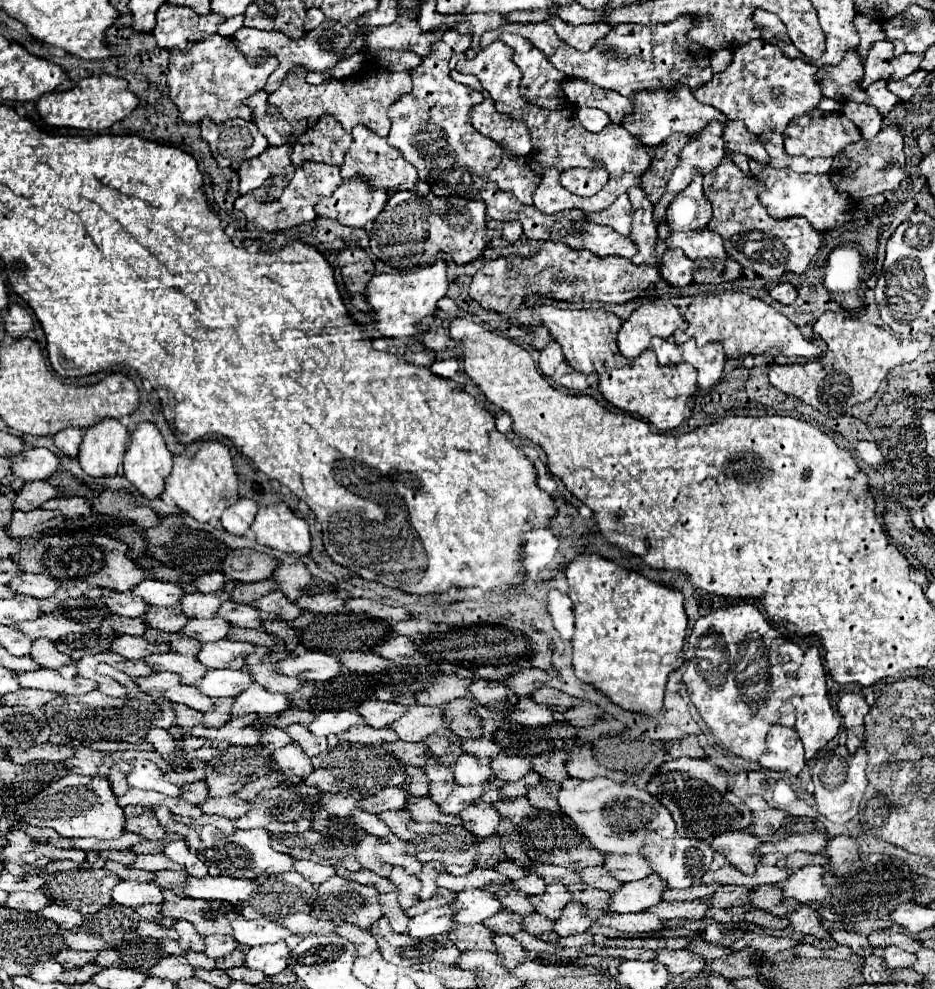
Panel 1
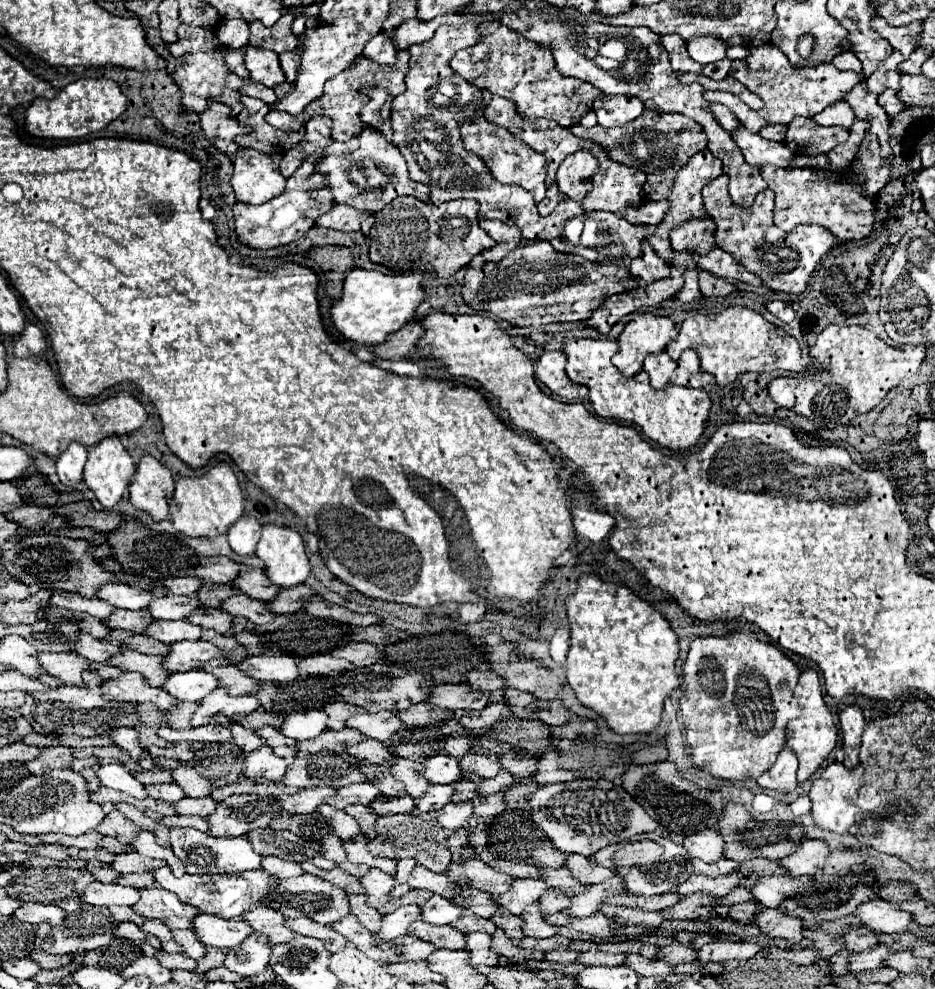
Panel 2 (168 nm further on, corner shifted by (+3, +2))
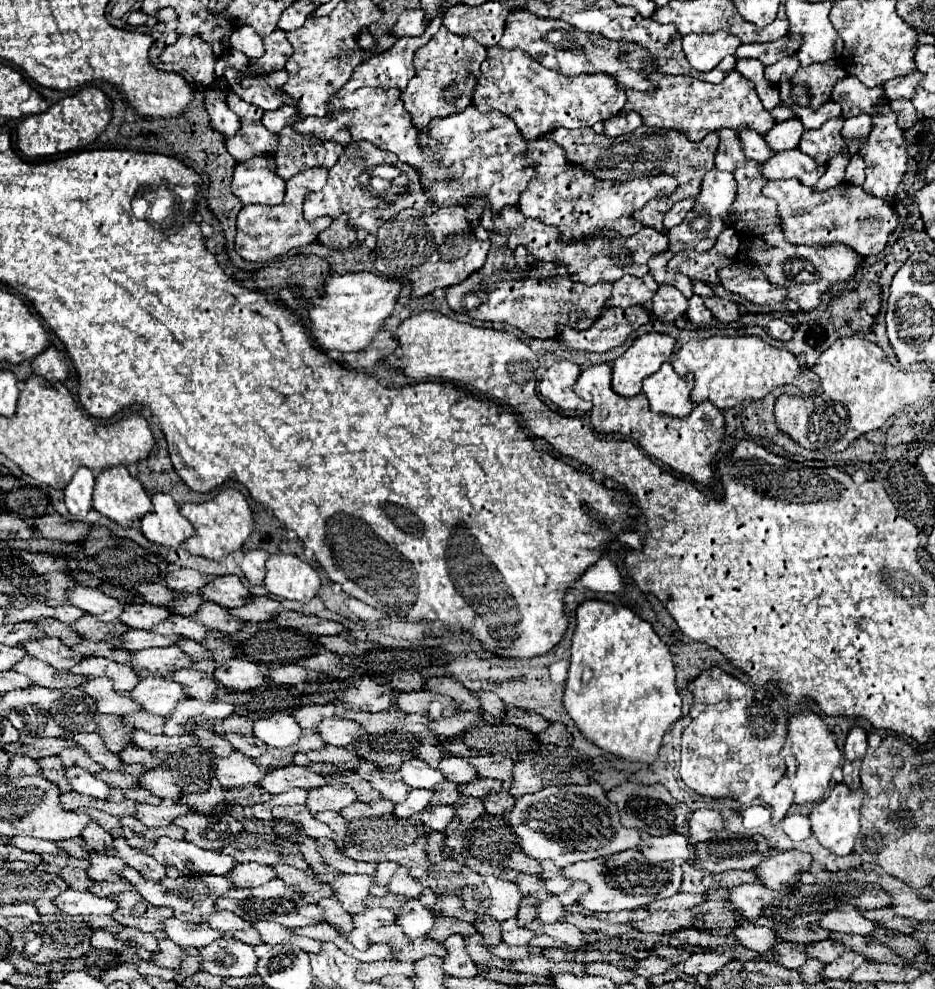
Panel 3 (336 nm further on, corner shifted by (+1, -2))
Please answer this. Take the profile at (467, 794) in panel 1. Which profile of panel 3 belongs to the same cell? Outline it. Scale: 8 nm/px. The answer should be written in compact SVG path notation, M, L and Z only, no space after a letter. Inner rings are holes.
M411 790L407 800L395 806L395 814L397 816L419 816L425 808L431 806L431 798L433 794L429 790Z

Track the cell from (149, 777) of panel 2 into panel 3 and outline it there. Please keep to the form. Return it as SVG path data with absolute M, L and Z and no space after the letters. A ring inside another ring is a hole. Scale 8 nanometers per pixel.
M131 764L119 772L107 772L107 770L99 772L99 776L101 780L109 782L113 788L133 788L133 786L139 786L139 780L145 772L147 770L141 764Z

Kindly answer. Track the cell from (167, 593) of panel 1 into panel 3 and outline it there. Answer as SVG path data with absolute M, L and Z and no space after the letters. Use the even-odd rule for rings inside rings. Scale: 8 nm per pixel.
M75 586L73 590L69 590L69 604L97 616L101 622L113 622L125 610L125 604L121 604L117 598L111 598L101 590L87 586Z

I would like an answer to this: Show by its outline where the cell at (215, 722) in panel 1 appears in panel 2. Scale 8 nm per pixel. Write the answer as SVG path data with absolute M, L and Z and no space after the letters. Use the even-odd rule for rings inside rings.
M179 702L175 708L165 710L165 718L167 718L167 726L171 728L189 728L189 718L191 714L197 710L197 704L187 704L187 702Z

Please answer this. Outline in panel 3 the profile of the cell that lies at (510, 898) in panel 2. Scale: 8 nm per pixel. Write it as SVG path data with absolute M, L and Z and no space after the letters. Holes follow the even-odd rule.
M487 876L483 882L487 890L479 894L467 892L463 896L465 900L463 906L475 914L489 914L499 922L513 918L519 910L519 902L525 898L519 886L515 882L507 882L495 876Z

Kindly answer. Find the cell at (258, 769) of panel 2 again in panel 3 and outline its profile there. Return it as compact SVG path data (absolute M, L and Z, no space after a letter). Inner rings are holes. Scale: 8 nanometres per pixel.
M233 752L229 758L219 758L215 766L217 766L215 776L225 788L259 784L267 774L265 768L257 766L255 760L245 756L243 752Z

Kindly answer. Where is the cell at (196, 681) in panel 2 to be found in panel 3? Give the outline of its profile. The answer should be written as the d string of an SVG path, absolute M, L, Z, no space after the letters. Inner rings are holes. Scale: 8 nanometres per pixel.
M143 678L137 688L131 692L133 700L137 700L147 712L167 716L171 714L179 702L187 700L185 686L171 678Z

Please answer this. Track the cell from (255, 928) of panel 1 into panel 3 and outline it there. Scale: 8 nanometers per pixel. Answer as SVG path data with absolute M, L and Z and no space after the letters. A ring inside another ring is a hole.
M177 918L165 920L165 932L167 938L179 944L181 948L203 948L211 942L223 938L221 930L215 930L205 924L193 924L193 922L181 922Z

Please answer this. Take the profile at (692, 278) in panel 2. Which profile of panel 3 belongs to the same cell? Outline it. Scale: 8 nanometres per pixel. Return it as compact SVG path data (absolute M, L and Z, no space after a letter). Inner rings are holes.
M693 294L691 298L689 298L689 308L687 308L687 318L691 320L691 322L695 322L695 324L707 324L707 322L711 322L711 312L705 308L705 304L703 304L703 298L701 296L697 296L697 294Z

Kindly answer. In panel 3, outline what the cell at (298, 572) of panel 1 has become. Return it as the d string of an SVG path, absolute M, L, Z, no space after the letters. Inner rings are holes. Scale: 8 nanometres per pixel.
M217 576L217 578L213 578L201 590L201 596L205 596L205 600L213 600L213 602L227 606L227 608L243 606L255 598L247 590L247 586L241 582L239 576Z

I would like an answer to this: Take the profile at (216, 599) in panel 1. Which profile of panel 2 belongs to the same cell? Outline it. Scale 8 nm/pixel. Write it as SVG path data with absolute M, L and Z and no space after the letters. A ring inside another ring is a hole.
M167 594L163 598L153 598L147 610L155 620L181 620L197 606L199 606L199 600L195 596Z

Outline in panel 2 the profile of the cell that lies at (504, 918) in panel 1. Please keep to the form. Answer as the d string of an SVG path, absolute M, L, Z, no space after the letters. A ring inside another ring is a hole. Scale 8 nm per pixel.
M463 914L463 916L459 916L459 920L453 924L453 928L457 928L463 934L469 934L469 932L485 932L489 936L497 930L497 926L491 920L479 918L475 914Z

